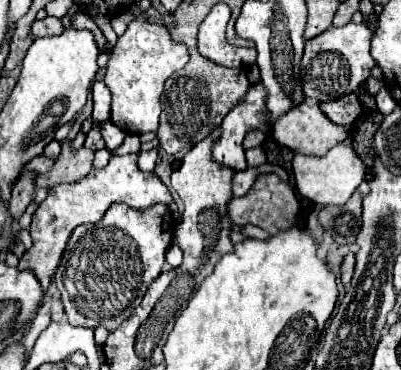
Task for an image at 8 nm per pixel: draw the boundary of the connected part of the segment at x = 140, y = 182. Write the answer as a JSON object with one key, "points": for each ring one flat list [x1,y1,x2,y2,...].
{"points":[[138,152,126,154,126,156,110,156,110,162,104,168,92,168,84,178,78,182,68,184,54,184,48,188,46,200,36,208,30,224,30,236,32,236,32,248,26,250,20,258,18,268,20,270,34,270,36,278,40,280,44,292,50,284,50,278,54,276,60,256,64,252,64,246,72,234,72,230,80,224,96,224,102,220,106,210,116,204,124,202,136,210,152,208,154,204,166,204,174,218,180,222,178,206,164,186,164,182,154,172,142,172,138,168]]}

